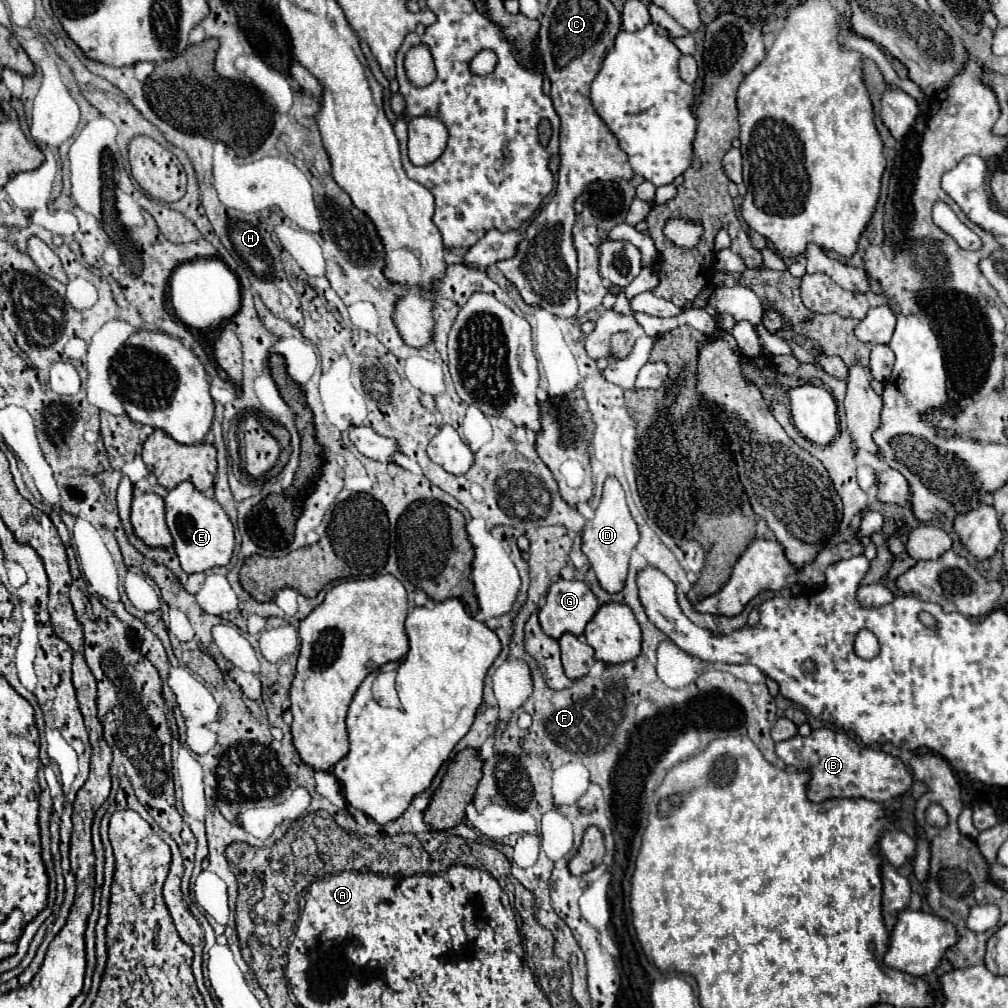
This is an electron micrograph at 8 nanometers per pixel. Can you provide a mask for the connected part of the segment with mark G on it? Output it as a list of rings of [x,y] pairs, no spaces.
[[[560,578],[560,580],[556,580],[556,582],[548,588],[546,602],[544,602],[544,606],[540,608],[540,612],[538,612],[538,620],[540,620],[542,630],[544,630],[550,638],[554,638],[554,640],[558,640],[558,638],[560,638],[562,634],[566,634],[566,632],[570,632],[570,634],[574,634],[574,636],[580,636],[580,634],[584,632],[584,626],[586,626],[586,624],[592,620],[592,616],[598,612],[598,608],[600,608],[600,604],[598,604],[594,592],[590,590],[590,586],[588,586],[586,582]]]

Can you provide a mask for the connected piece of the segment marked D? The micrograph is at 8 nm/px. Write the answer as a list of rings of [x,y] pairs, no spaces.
[[[610,478],[604,484],[604,496],[600,506],[596,508],[596,516],[590,522],[586,522],[586,530],[582,534],[582,552],[588,556],[590,566],[596,572],[598,582],[606,592],[618,594],[624,590],[630,550],[638,544],[638,540],[640,540],[638,526],[628,510],[624,490],[616,478]]]

